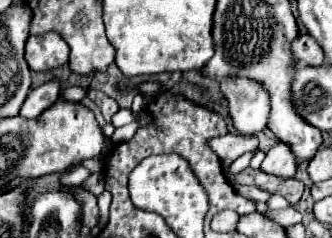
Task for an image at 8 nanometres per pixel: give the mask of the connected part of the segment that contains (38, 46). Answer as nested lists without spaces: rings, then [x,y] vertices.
[[[54,32],[30,36],[26,42],[26,62],[36,72],[60,68],[68,62],[68,46]]]

